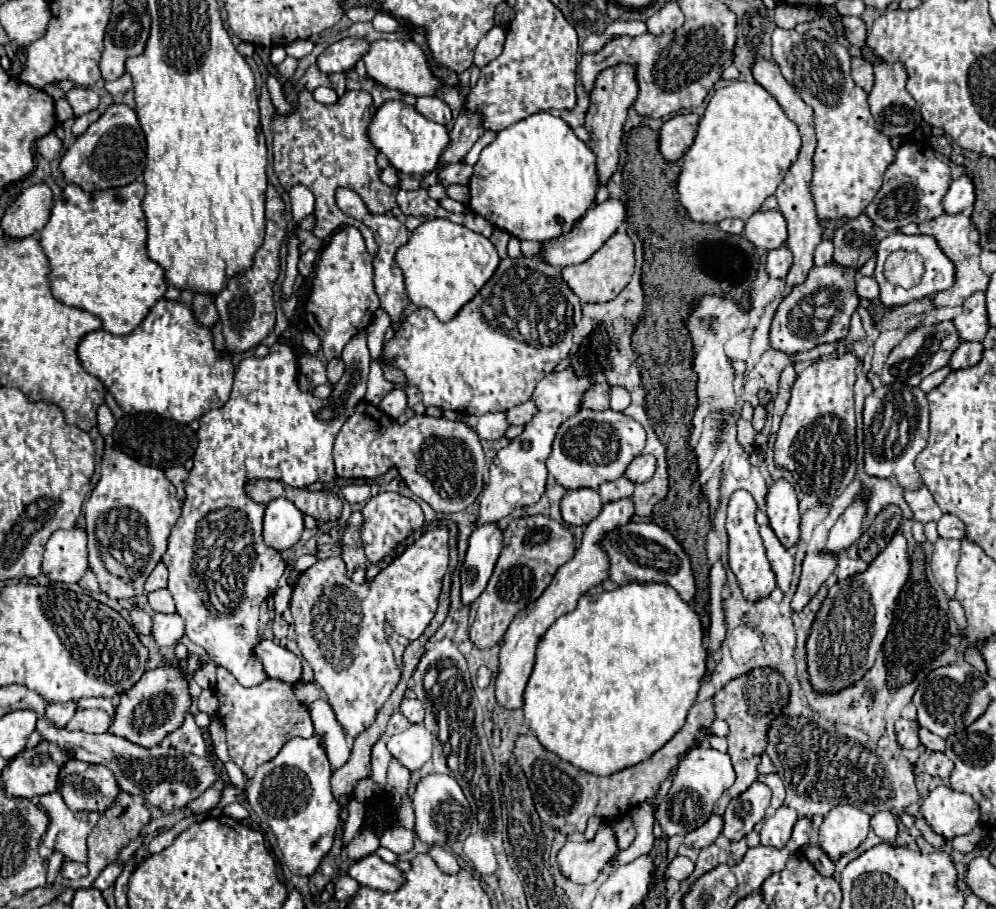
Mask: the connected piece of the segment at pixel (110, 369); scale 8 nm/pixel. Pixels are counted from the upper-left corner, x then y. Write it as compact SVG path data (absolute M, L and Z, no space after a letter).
M160 298L152 306L144 322L140 322L140 326L132 330L132 334L114 336L104 330L88 332L78 344L78 360L88 374L98 378L106 386L106 390L116 398L118 406L124 412L156 412L182 424L198 420L208 410L224 406L234 382L234 364L230 362L230 358L222 358L220 352L212 348L210 328L200 326L188 306L166 298Z

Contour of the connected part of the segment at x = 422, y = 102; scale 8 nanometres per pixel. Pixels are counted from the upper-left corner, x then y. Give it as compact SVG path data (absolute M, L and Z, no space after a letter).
M426 96L426 98L418 98L416 102L416 110L420 114L424 114L428 120L434 120L438 124L448 124L452 120L450 108L444 100L440 100L438 96Z

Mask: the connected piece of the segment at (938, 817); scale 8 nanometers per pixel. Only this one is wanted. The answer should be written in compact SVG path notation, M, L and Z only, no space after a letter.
M948 786L934 788L920 804L922 818L930 828L946 840L972 832L980 822L980 810L976 802L962 792L954 792Z

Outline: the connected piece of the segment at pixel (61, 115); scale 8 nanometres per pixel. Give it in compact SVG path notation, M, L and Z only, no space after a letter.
M60 98L60 100L56 100L56 116L58 116L58 120L70 120L70 118L74 118L74 112L72 112L72 108L70 108L70 104L64 100L64 98Z

